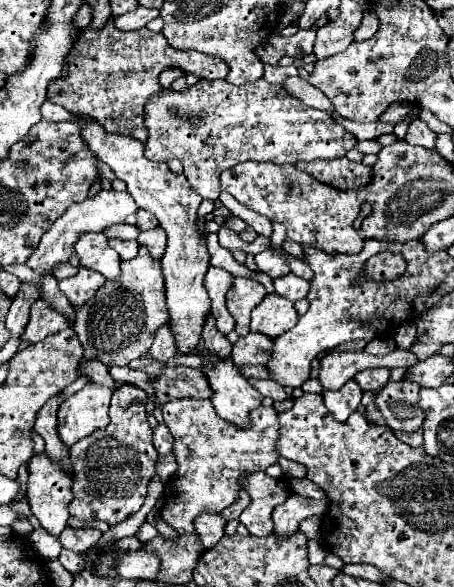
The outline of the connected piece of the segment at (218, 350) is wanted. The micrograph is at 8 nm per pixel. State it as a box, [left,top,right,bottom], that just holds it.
[198,314,232,358]

